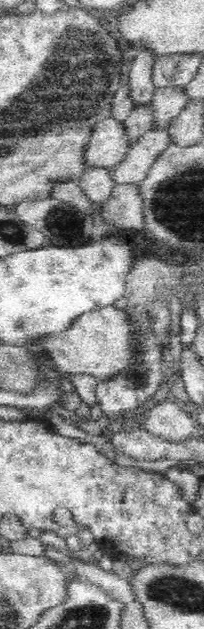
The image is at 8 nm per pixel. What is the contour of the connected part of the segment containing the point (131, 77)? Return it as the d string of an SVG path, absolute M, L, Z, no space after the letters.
M138 50L134 54L126 84L128 85L128 95L134 106L150 103L150 98L157 89L152 83L152 66L154 66L156 58L157 56L150 54L150 51Z

